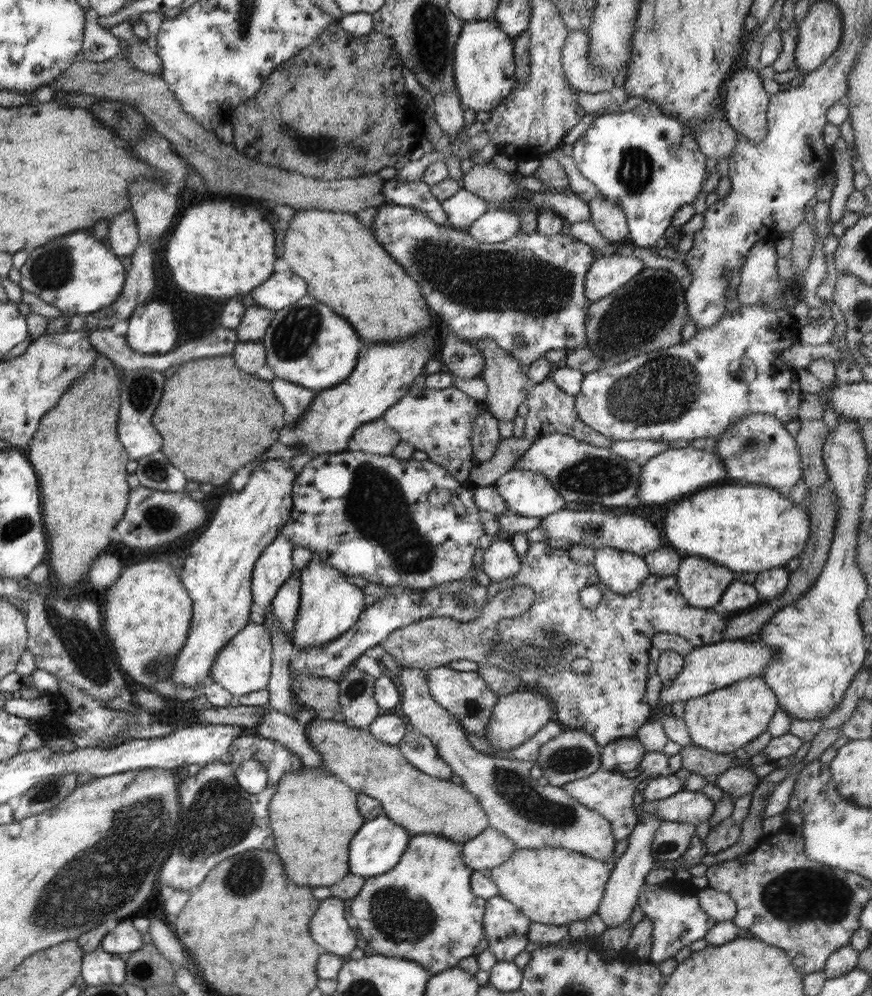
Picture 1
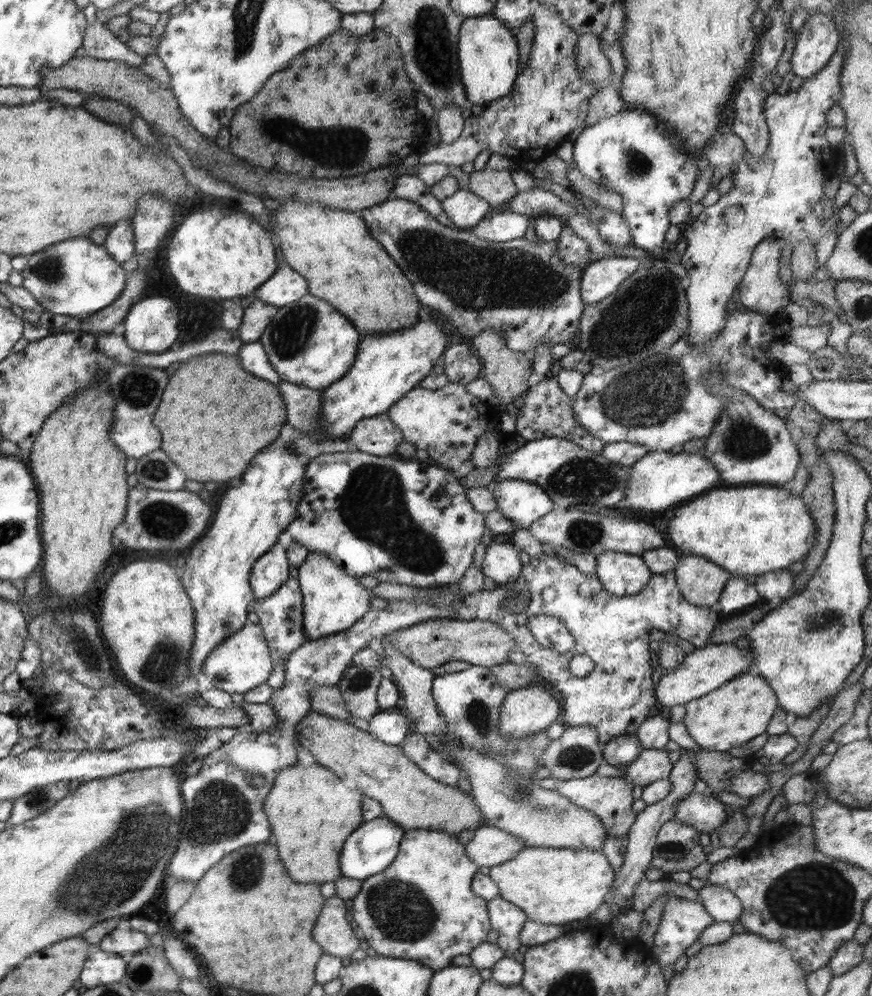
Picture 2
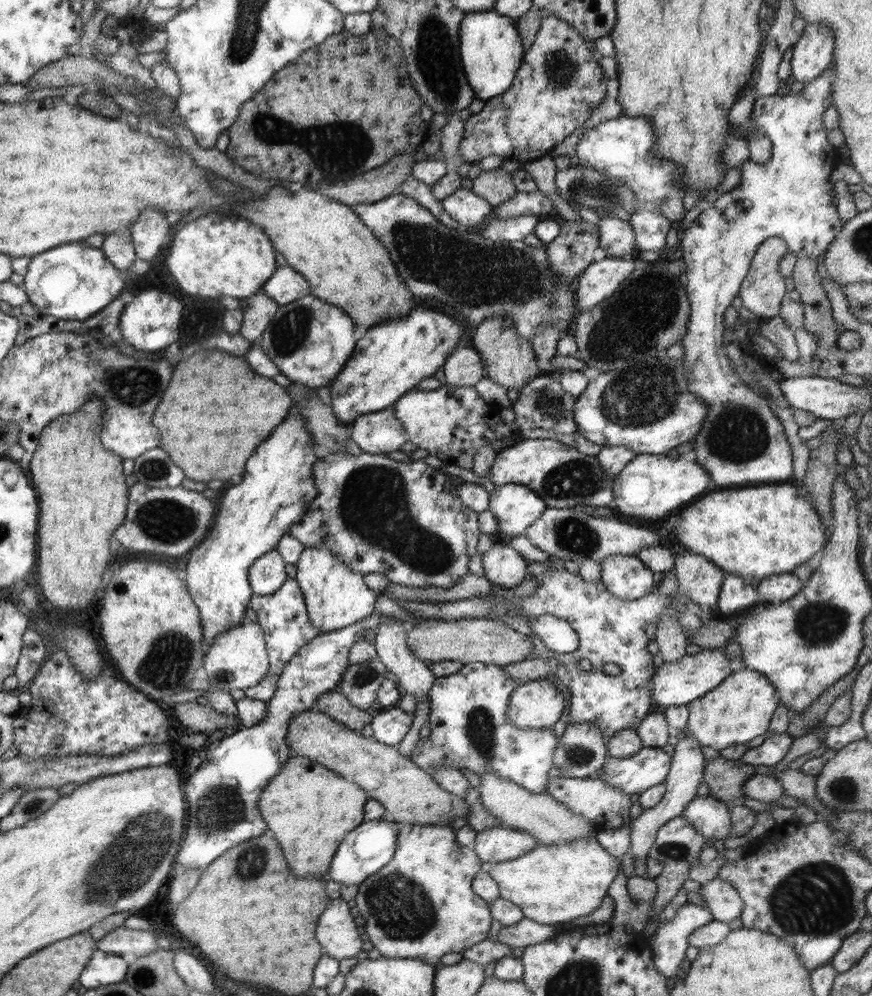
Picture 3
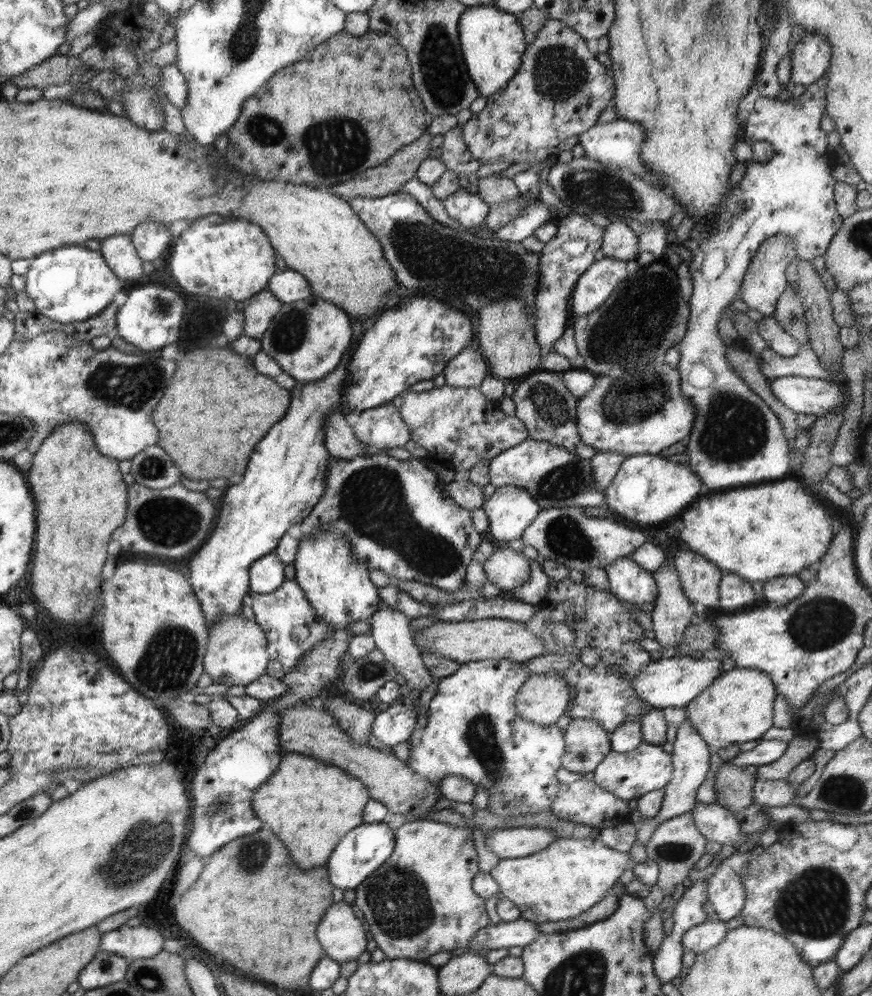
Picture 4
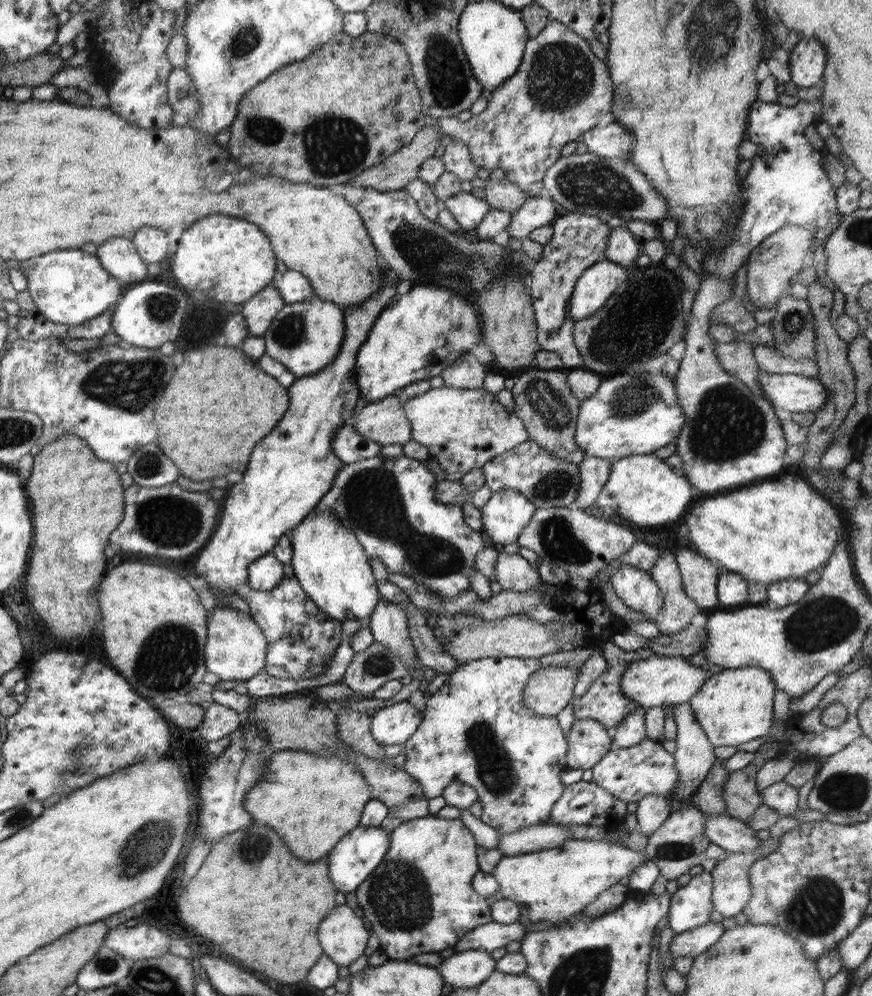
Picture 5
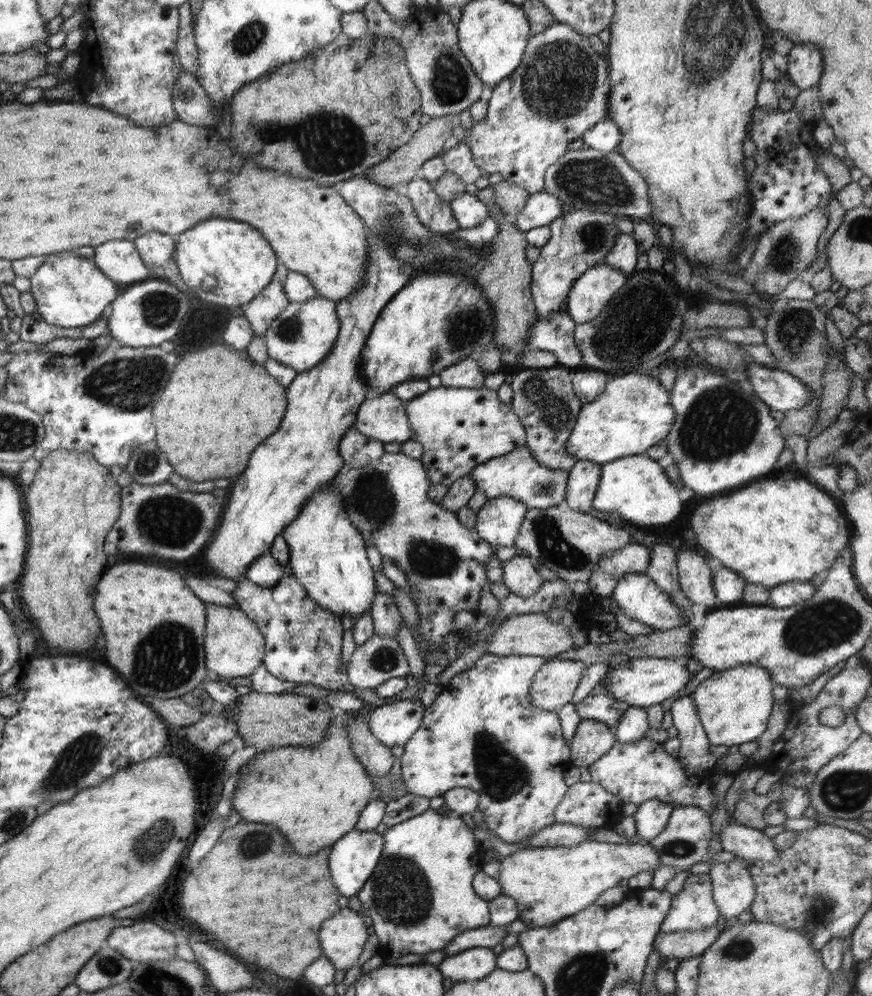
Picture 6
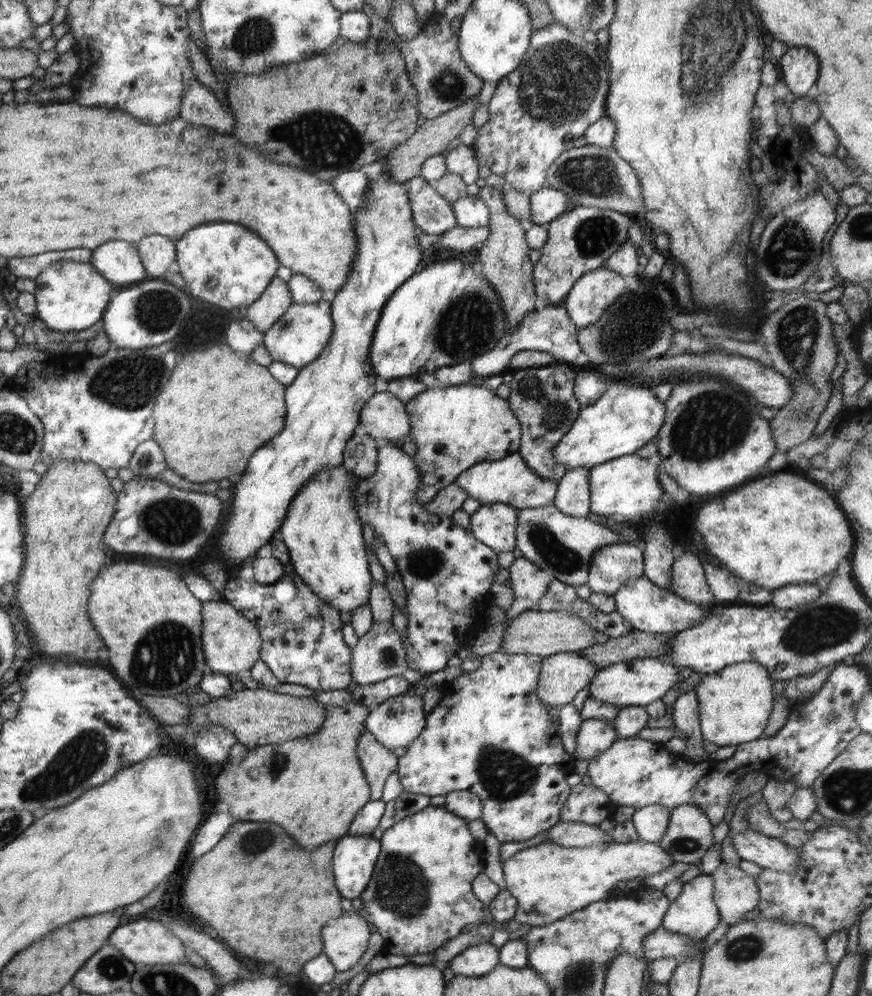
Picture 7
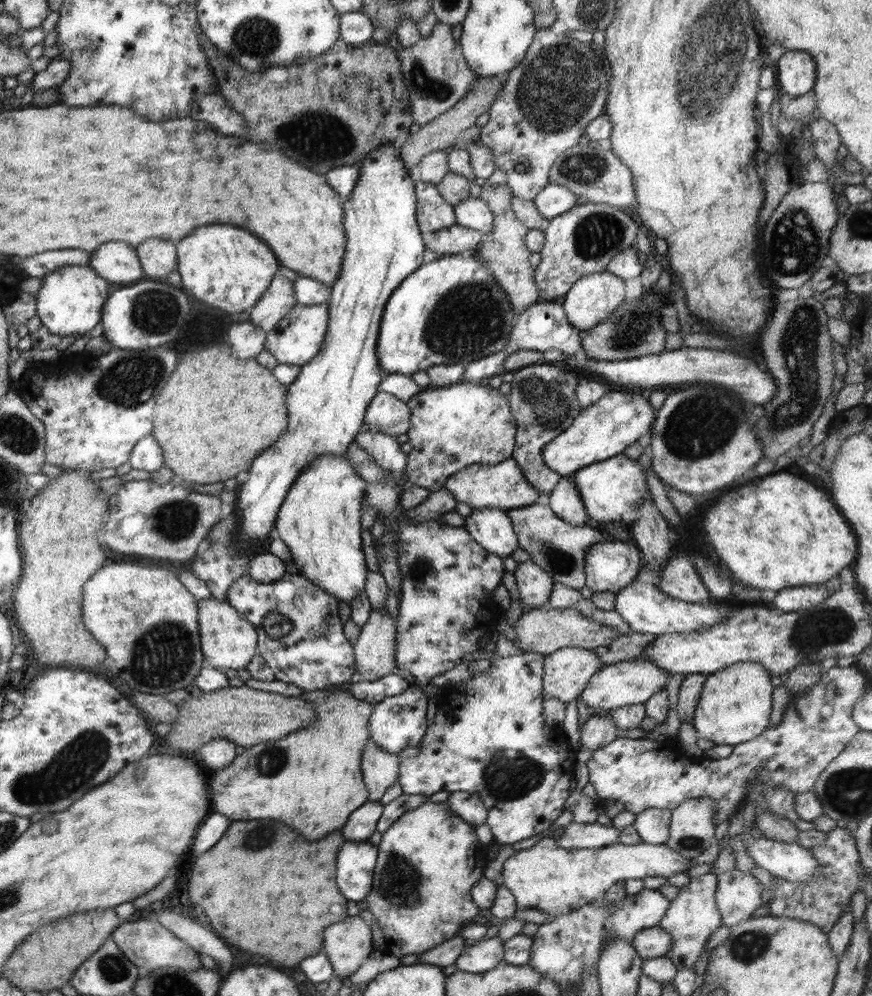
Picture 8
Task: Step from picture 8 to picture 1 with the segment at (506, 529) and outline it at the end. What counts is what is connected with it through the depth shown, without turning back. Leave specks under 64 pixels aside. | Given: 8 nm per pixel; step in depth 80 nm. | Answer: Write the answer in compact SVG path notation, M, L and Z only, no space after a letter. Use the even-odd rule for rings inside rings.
M516 469L506 472L494 485L510 513L542 518L564 509L566 501L550 485L550 481L532 470Z

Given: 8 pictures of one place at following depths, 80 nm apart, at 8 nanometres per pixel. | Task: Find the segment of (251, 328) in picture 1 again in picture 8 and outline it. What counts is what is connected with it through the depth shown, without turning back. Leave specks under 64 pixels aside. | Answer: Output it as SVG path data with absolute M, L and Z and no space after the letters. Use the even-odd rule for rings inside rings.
M278 272L262 300L250 309L249 321L270 332L296 305L293 281Z

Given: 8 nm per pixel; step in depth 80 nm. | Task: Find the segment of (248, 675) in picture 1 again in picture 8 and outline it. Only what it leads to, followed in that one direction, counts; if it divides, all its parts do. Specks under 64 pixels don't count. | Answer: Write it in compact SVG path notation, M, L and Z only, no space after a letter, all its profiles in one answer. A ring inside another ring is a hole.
M215 598L197 599L198 624L203 666L217 669L233 668L238 671L245 669L257 652L256 627L241 616L228 602L221 602Z

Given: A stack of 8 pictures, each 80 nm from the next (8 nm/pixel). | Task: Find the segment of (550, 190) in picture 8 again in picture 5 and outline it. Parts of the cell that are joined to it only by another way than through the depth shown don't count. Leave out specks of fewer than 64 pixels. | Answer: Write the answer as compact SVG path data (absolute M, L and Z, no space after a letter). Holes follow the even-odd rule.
M542 194L528 197L524 204L511 214L511 221L506 231L510 238L521 240L532 230L550 225L554 218L556 218L556 204L549 196Z

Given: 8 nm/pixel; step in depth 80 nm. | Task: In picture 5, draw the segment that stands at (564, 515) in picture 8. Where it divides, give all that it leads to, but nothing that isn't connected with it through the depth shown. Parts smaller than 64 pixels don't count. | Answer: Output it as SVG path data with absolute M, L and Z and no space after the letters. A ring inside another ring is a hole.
M588 456L584 457L579 464L580 492L578 492L574 507L584 511L594 505L598 496L602 493L604 484L608 482L608 476L610 476L610 469L612 469L614 460Z

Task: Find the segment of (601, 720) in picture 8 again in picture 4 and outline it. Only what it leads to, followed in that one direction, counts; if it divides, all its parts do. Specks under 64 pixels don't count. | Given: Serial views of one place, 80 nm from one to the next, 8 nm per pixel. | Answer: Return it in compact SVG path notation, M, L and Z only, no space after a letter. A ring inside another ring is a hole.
M571 719L563 733L565 748L561 767L570 772L592 772L612 751L609 732L595 720Z

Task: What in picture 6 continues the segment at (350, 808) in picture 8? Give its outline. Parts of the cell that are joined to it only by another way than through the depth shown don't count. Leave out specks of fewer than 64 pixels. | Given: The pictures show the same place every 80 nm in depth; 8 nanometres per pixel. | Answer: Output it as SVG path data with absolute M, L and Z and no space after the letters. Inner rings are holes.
M346 712L333 718L322 744L310 747L286 745L254 753L249 762L239 770L233 791L235 795L231 798L231 804L241 820L276 826L302 856L310 856L326 846L332 846L354 829L362 809L374 798L375 792L372 778L350 748L347 726L355 715L358 712Z

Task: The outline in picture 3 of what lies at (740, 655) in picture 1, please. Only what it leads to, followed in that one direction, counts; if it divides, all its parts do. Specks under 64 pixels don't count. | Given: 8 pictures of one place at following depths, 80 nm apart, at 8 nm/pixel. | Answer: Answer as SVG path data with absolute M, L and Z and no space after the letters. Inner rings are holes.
M702 649L696 655L684 655L674 662L664 661L662 666L655 668L649 680L651 698L660 706L684 706L699 696L713 691L730 673L739 667L738 663L732 663L726 656L724 649Z

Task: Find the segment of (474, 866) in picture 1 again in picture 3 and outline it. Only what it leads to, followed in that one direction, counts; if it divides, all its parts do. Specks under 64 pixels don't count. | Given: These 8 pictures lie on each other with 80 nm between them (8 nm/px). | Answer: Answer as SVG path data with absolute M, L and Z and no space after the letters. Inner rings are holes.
M498 826L477 832L471 847L478 853L482 863L495 864L516 860L538 845L538 837L532 833Z

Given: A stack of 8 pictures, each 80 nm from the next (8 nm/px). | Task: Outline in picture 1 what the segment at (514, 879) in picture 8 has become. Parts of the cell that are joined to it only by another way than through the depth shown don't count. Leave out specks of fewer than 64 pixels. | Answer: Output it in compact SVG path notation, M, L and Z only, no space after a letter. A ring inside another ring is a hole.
M546 846L534 850L517 848L506 862L490 872L500 897L515 904L531 922L554 926L567 926L596 913L610 875L611 867L604 861Z

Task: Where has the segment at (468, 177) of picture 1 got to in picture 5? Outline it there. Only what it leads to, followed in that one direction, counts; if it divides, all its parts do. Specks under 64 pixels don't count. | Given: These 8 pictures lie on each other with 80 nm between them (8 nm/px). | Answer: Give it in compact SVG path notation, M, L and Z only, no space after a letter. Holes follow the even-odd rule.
M487 178L488 183L484 187L486 196L484 200L492 209L516 212L527 199L527 194L507 178L494 180Z

